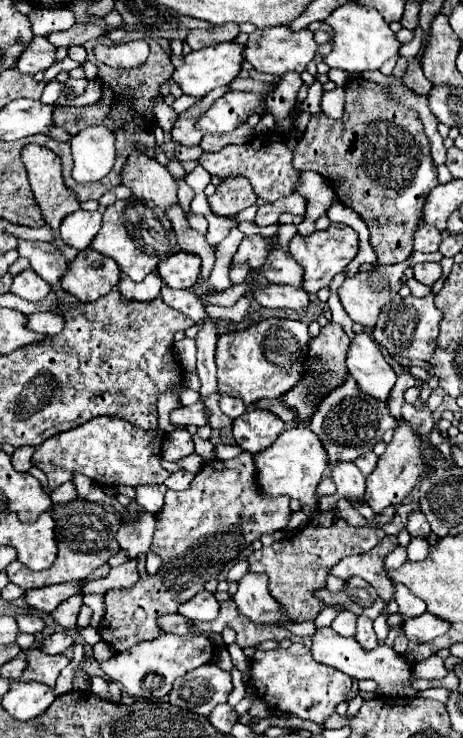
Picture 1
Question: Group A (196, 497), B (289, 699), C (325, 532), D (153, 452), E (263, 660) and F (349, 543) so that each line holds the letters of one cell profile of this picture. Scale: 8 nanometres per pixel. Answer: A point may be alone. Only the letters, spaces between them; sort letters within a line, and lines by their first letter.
A
B E
C F
D

